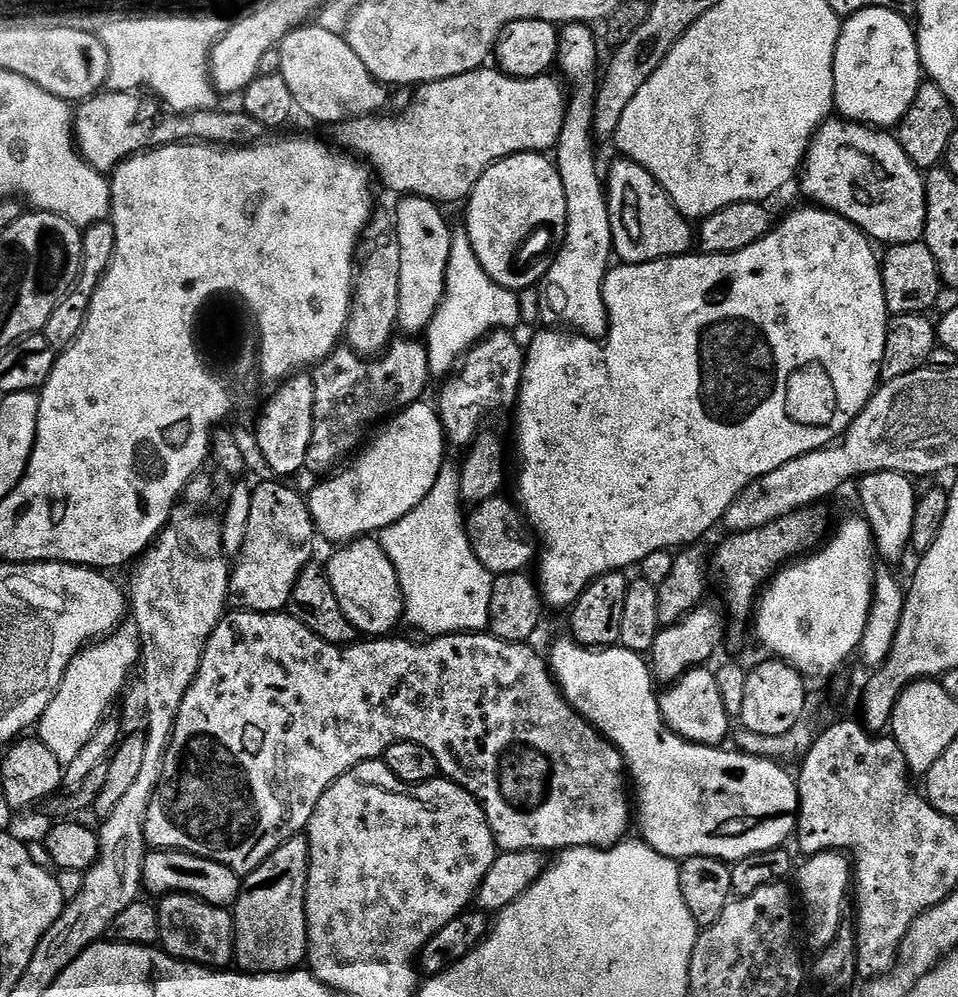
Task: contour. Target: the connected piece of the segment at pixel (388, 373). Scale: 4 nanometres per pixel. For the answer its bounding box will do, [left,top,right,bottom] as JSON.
[305,338,429,473]

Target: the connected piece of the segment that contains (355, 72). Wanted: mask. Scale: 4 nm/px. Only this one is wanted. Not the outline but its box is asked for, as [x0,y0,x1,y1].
[278,24,389,126]

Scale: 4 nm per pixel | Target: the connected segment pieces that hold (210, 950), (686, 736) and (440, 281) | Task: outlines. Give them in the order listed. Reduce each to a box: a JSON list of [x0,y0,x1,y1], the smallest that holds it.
[[156,894,234,970],[659,666,730,746],[394,194,454,334]]

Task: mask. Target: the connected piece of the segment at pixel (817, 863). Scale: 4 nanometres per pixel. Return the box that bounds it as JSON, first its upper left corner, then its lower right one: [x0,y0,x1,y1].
[794,850,852,952]

